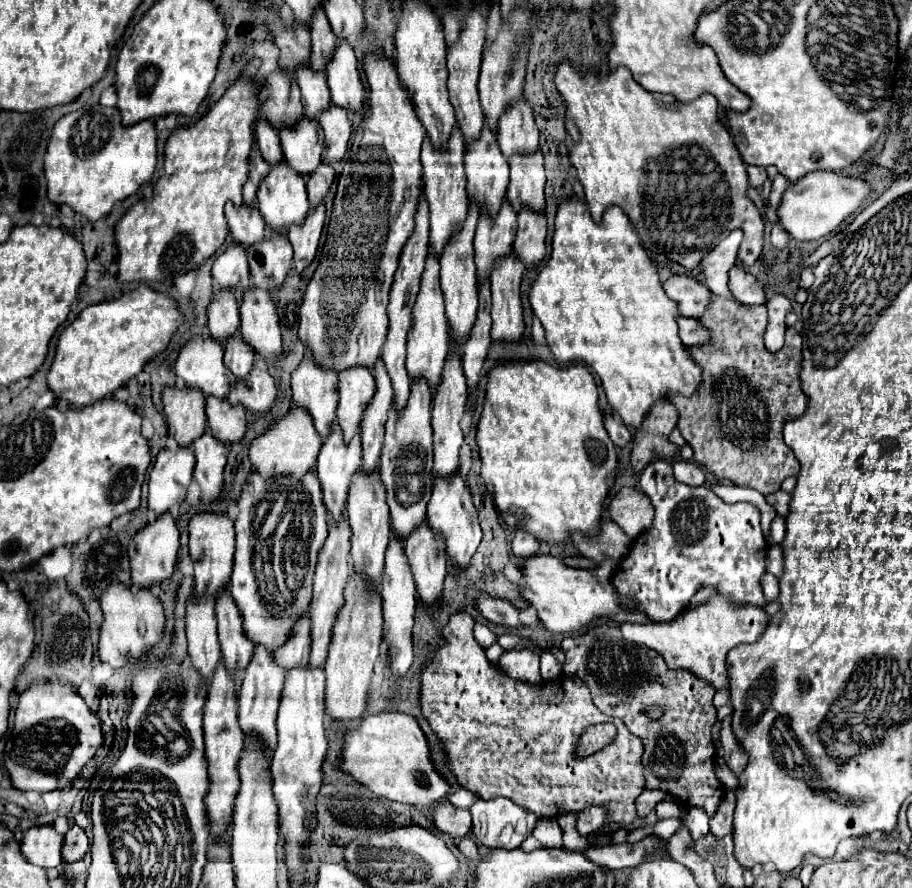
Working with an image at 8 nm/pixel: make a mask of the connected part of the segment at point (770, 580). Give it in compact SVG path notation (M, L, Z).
M769 572L763 576L763 590L765 590L767 602L775 600L779 596L779 580L773 574L769 574Z

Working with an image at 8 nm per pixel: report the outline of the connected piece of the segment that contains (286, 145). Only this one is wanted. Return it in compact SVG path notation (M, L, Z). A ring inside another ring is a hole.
M303 118L295 128L281 128L279 136L285 162L303 178L309 178L321 164L323 130L319 122Z

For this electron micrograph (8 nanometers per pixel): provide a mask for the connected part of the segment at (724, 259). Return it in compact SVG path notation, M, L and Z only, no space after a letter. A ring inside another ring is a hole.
M733 230L721 244L717 244L705 258L703 258L703 262L701 262L701 268L705 270L705 284L711 288L711 292L715 294L715 296L723 296L723 298L731 298L731 300L735 300L733 296L731 296L731 290L727 288L727 274L729 274L729 270L735 266L735 262L737 262L737 252L739 252L739 246L741 246L741 240L743 240L743 230Z

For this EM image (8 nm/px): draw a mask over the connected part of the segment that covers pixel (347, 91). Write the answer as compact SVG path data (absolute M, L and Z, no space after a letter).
M339 40L333 60L327 66L327 84L331 102L343 110L365 110L365 88L359 76L357 58L347 40Z

